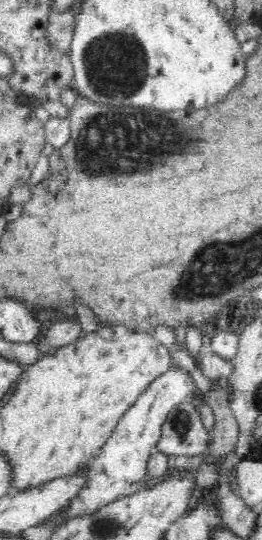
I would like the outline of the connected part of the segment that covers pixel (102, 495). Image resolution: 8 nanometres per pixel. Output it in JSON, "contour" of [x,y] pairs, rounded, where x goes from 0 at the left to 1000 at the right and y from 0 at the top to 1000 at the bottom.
{"contour":[[[656,670],[641,687],[588,700],[511,750],[489,757],[450,783],[435,804],[412,813],[359,850],[340,857],[336,898],[313,906],[298,920],[260,931],[225,954],[237,965],[260,956],[355,948],[366,941],[450,924],[458,919],[492,919],[527,907],[573,898],[561,885],[561,846],[584,839],[588,828],[615,813],[615,796],[637,780],[649,761],[687,746],[733,737],[748,711],[733,694]]]}

